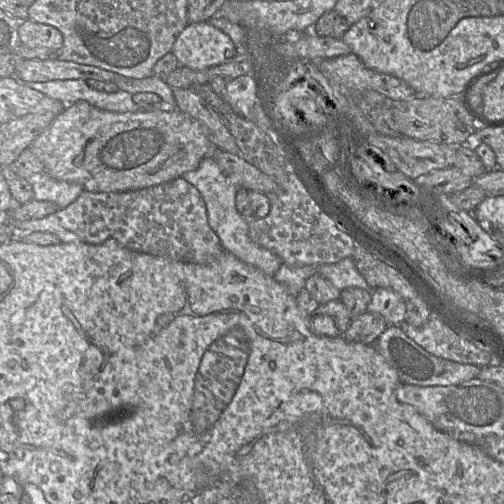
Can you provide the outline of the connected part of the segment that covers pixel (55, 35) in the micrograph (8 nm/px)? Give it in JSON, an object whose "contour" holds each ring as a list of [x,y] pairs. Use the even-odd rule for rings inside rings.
{"contour":[[[29,18],[21,20],[18,35],[22,44],[30,48],[48,48],[54,52],[61,49],[63,36],[57,28]]]}

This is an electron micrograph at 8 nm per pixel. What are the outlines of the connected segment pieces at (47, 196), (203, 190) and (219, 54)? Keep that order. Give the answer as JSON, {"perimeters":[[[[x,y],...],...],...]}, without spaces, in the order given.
{"perimeters":[[[[44,171],[32,175],[28,182],[32,187],[34,200],[50,201],[58,209],[69,206],[83,191],[79,184],[54,179]]],[[[206,156],[197,169],[185,172],[182,177],[201,194],[206,206],[208,224],[218,236],[224,250],[244,263],[256,267],[266,275],[274,276],[282,261],[275,253],[255,244],[250,239],[248,234],[249,220],[236,209],[235,198],[238,187],[227,179],[217,162],[211,156]]],[[[205,21],[188,23],[171,52],[179,65],[199,71],[228,62],[236,56],[237,48],[228,35]]]]}

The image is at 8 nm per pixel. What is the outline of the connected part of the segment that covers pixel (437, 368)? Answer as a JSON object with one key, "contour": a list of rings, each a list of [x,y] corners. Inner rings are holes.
{"contour":[[[389,325],[374,344],[377,352],[396,371],[400,384],[422,387],[450,386],[476,378],[480,367],[436,357],[410,339],[400,326]]]}

